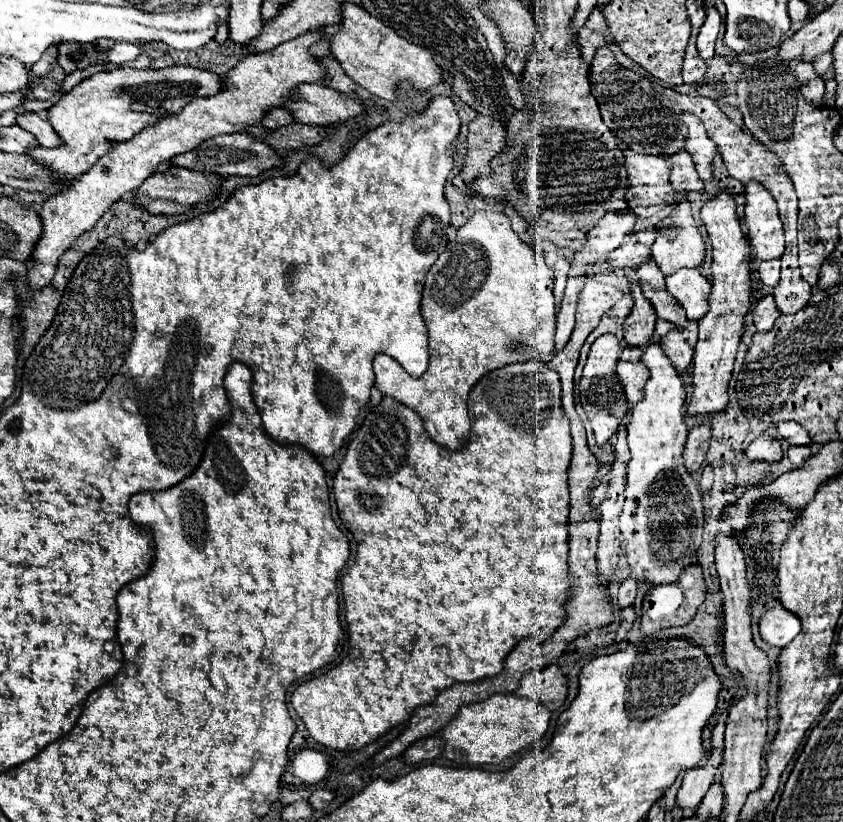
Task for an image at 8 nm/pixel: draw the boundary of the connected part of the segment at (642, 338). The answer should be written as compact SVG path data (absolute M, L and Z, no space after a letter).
M633 284L633 300L635 300L633 312L627 316L623 324L625 342L629 346L643 346L647 340L653 338L657 314L637 284Z

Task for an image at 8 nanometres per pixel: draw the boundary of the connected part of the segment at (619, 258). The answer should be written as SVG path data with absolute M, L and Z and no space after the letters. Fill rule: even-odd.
M645 232L637 234L637 240L629 240L621 248L611 252L611 258L607 260L613 268L637 268L651 258L651 236ZM645 250L645 252L643 252Z

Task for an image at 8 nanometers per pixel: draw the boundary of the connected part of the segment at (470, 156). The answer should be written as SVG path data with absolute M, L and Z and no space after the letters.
M477 114L469 122L467 156L461 172L453 178L453 186L469 194L471 192L469 182L479 174L491 174L489 162L495 154L501 152L503 146L505 146L505 126L491 116Z

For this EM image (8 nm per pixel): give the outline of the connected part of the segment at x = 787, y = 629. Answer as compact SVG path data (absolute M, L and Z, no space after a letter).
M775 606L773 610L767 610L761 616L759 632L767 644L783 648L801 632L801 622L795 614L791 614L783 606Z

